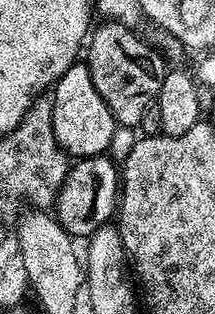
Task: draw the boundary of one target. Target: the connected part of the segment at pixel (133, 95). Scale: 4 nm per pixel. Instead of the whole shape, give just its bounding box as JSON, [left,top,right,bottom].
[83,22,167,129]

